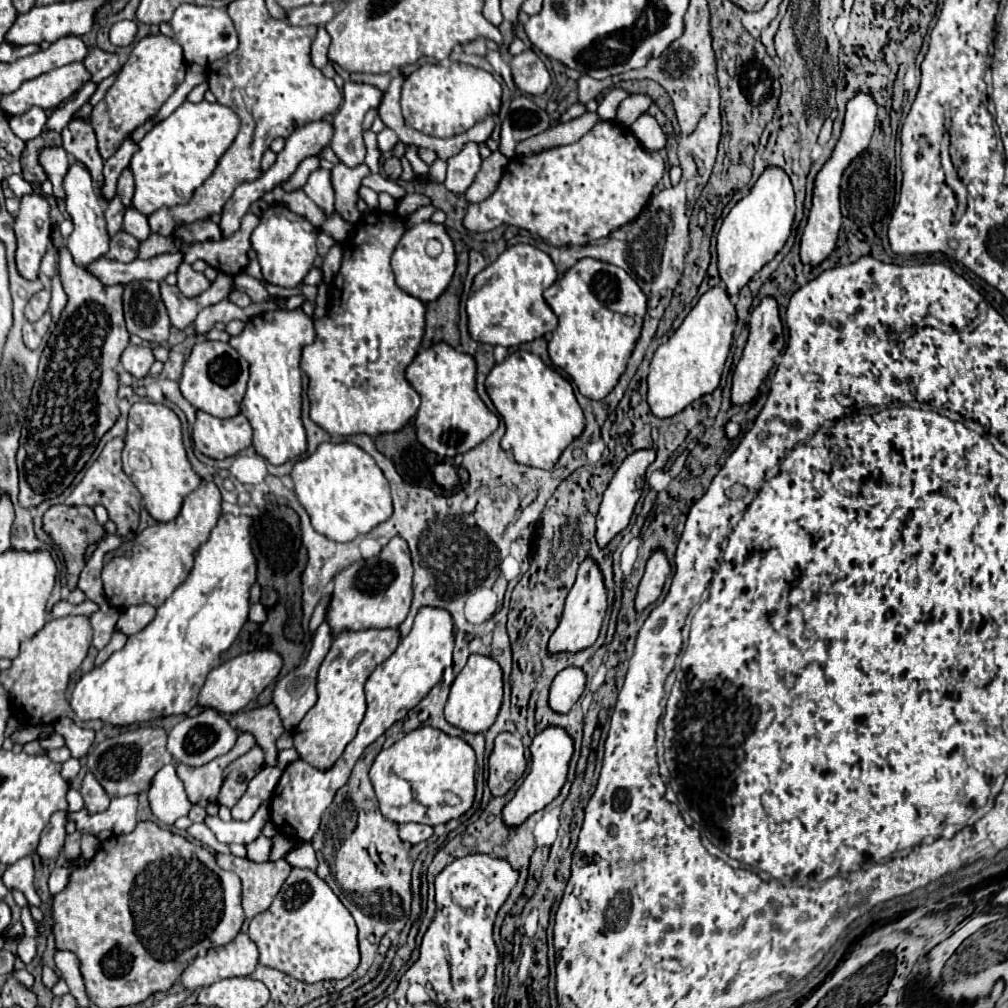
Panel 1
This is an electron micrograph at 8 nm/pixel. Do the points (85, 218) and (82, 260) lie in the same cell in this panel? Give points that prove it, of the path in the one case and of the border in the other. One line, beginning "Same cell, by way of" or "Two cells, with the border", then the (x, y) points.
Same cell, by way of (89, 239)

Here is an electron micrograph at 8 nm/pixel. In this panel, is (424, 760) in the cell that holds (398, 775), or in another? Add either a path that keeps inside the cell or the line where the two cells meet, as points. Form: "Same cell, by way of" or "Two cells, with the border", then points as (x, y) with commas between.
Same cell, by way of (419, 773)

